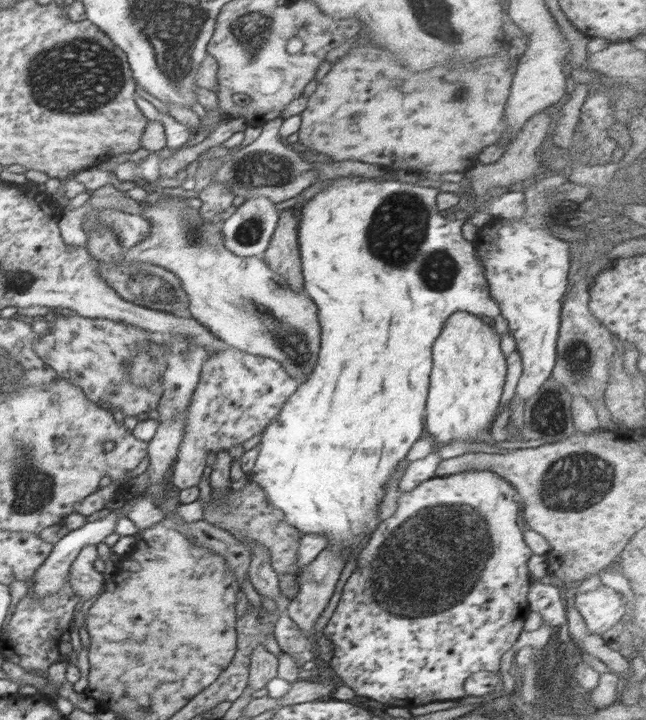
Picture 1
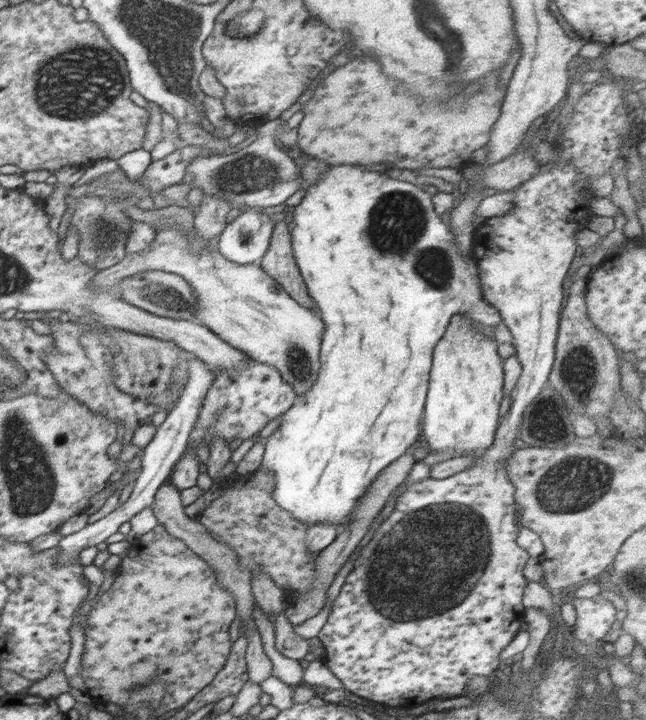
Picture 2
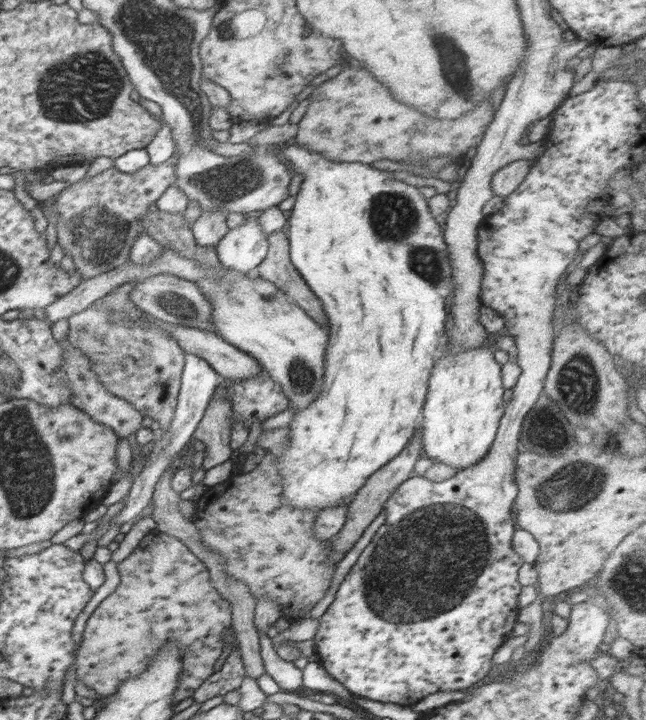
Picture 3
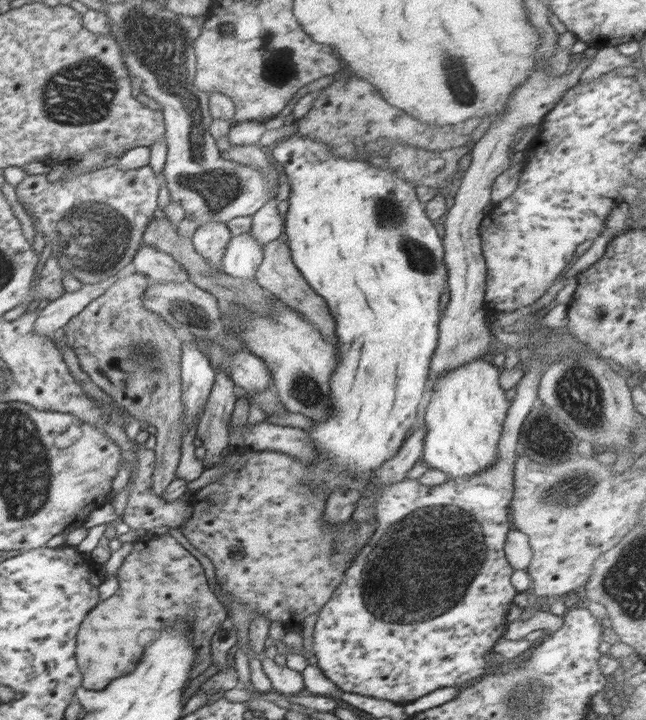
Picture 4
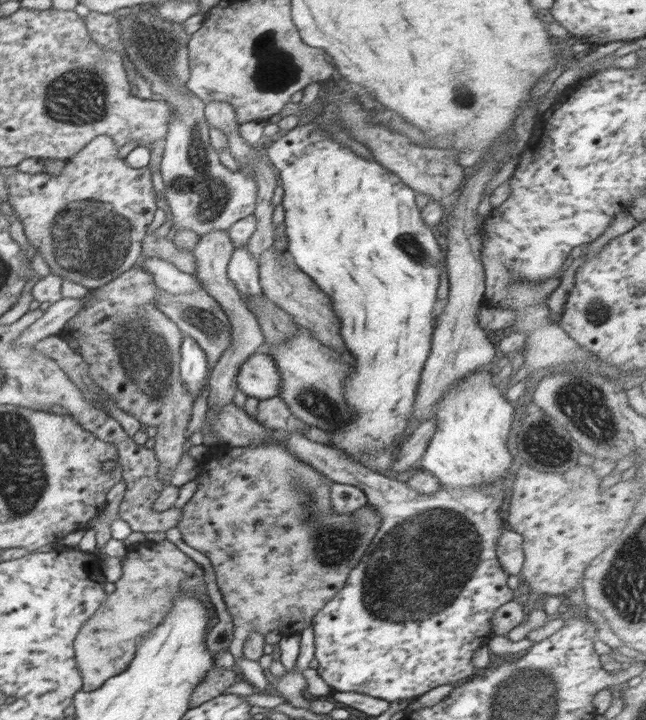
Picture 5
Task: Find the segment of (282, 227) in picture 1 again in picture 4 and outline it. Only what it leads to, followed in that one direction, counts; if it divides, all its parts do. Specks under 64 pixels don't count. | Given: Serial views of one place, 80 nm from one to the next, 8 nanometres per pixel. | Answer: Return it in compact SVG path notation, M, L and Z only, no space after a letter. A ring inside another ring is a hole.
M277 238L263 247L263 261L257 268L255 276L256 282L263 289L269 294L275 295L278 299L281 299L284 304L294 308L302 318L306 318L313 324L324 339L336 341L337 336L335 329L337 322L331 315L327 302L308 284L305 276L293 263L287 243L282 241L281 238Z

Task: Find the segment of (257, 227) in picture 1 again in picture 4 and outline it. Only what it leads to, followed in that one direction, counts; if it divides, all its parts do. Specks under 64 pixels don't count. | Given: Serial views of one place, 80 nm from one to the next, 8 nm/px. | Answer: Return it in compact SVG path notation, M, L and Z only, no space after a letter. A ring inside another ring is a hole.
M249 232L231 237L223 256L223 272L234 278L254 280L263 261L263 247Z

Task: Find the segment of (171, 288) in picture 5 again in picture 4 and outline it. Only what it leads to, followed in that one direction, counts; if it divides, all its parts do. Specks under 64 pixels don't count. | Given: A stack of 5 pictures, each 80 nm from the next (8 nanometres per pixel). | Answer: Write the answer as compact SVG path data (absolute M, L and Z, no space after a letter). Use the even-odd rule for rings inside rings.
M142 243L132 259L132 264L138 273L147 275L155 284L182 283L190 279L188 272L172 256L156 250L155 246L146 246Z

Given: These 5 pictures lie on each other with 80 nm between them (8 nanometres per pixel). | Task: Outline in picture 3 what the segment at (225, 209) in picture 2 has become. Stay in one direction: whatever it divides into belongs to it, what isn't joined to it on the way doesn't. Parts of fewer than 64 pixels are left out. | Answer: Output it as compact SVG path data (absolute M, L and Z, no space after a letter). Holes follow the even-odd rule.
M221 210L201 213L200 218L197 218L191 227L198 246L214 246L216 249L221 238L224 238L230 229L227 225L227 216L228 214Z

